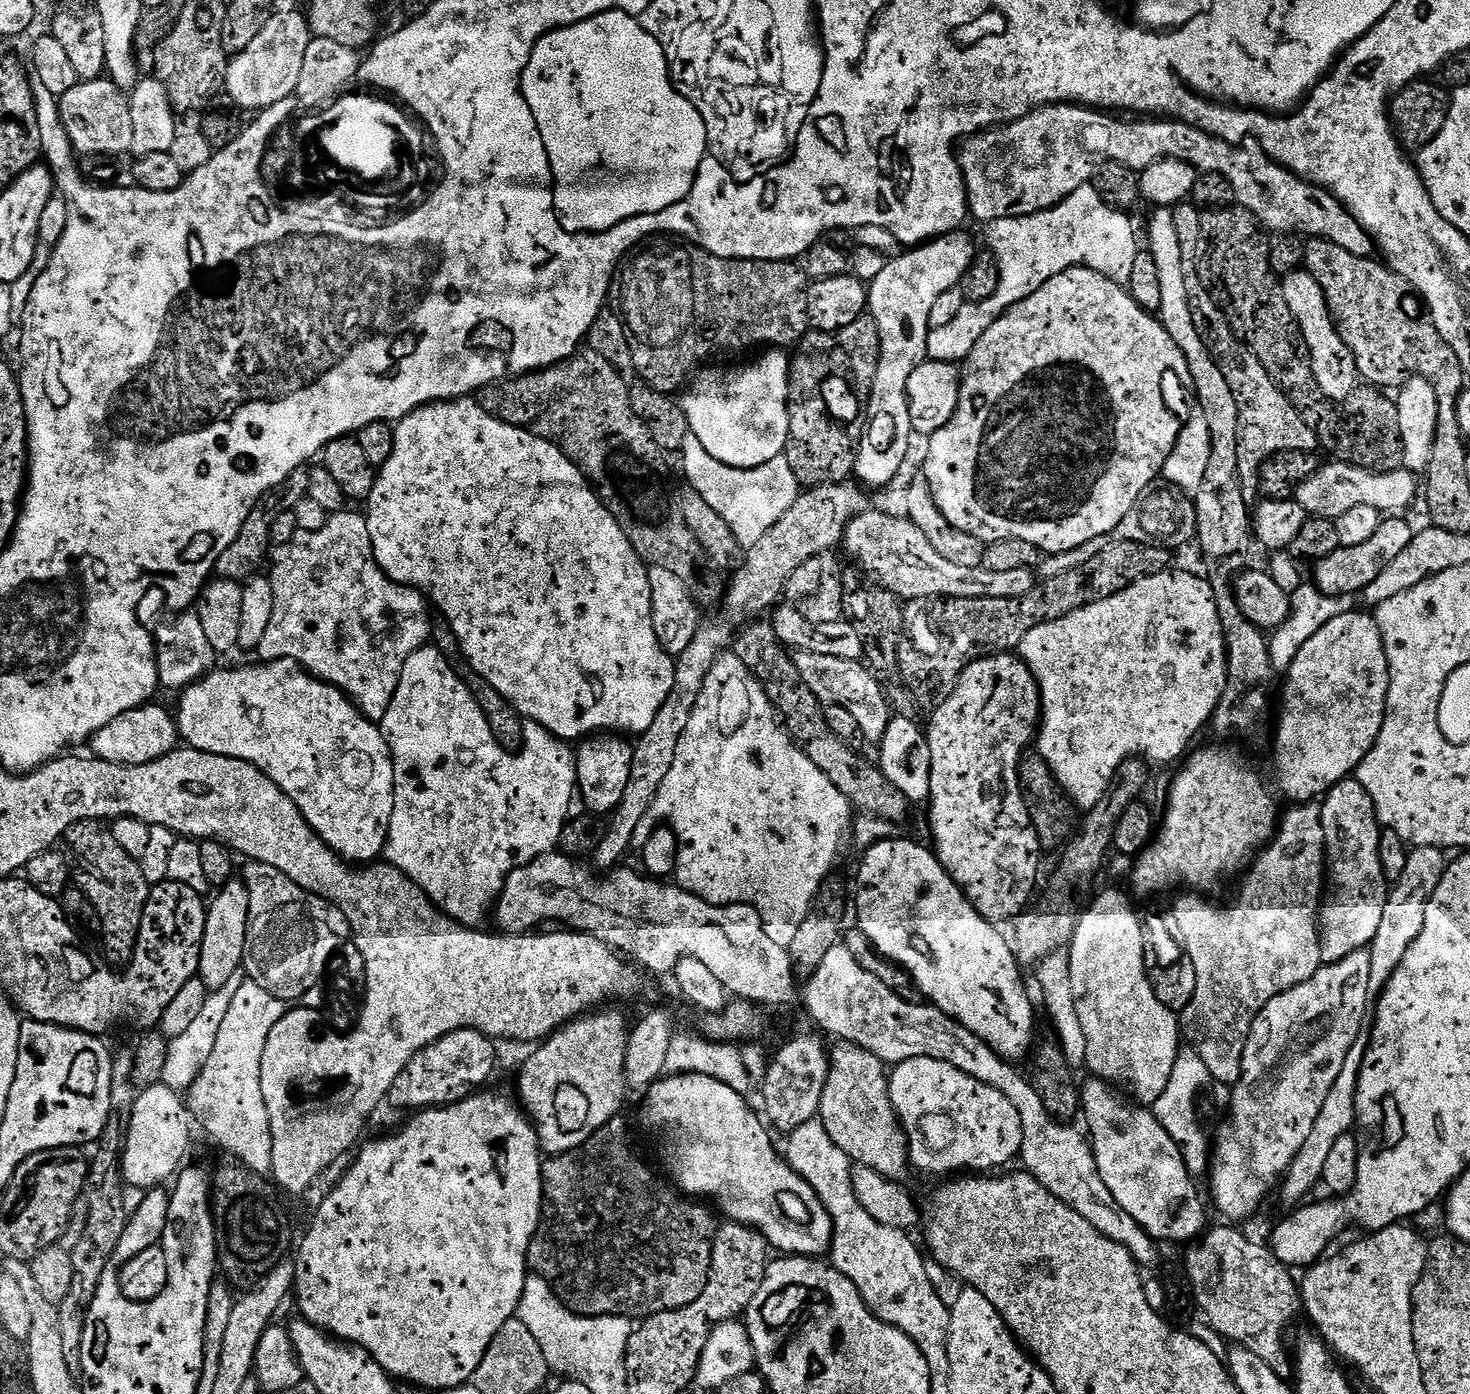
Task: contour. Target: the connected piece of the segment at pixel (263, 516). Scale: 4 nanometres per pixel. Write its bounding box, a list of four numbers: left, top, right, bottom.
[215,468,309,582]

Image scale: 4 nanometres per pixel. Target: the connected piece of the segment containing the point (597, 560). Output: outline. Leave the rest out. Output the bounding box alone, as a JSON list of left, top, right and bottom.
[366,398,676,742]

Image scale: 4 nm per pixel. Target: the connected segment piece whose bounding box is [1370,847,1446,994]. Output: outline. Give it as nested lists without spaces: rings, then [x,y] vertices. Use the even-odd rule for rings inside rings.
[[[1413,847],[1408,852],[1406,866],[1400,880],[1391,885],[1386,910],[1382,914],[1382,922],[1378,925],[1378,934],[1374,934],[1370,945],[1370,993],[1379,994],[1390,982],[1394,970],[1406,958],[1406,950],[1422,932],[1426,922],[1426,906],[1438,890],[1438,882],[1442,882],[1446,867],[1445,853],[1438,848]]]

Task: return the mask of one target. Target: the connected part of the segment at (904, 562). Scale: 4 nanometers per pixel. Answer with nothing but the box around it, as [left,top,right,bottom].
[842,510,1038,602]

